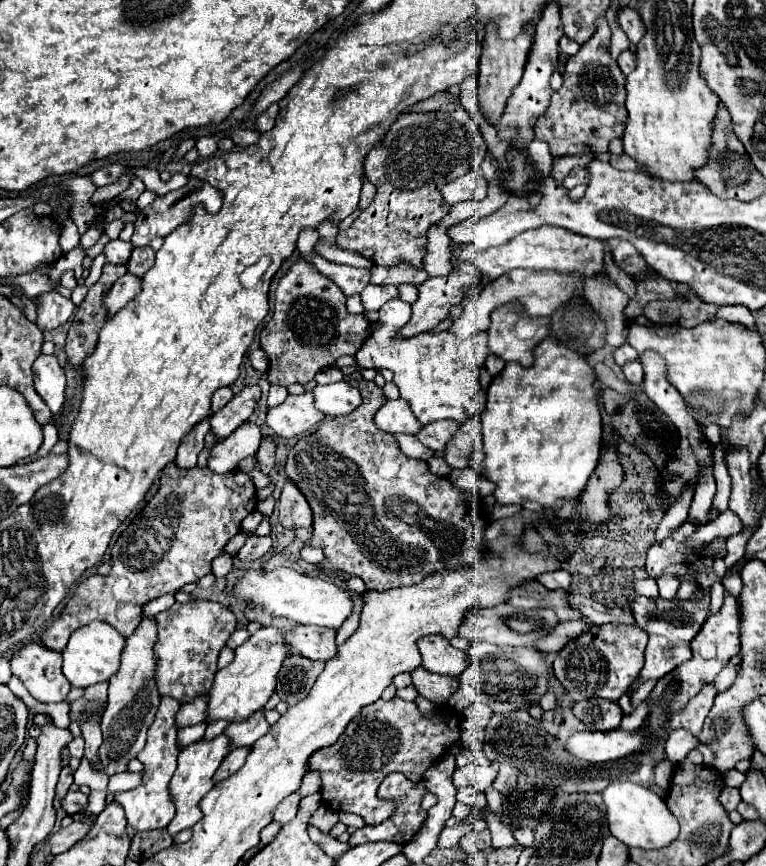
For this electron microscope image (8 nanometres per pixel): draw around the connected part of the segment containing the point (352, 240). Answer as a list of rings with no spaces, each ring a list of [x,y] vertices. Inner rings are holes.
[[[463,106],[453,112],[439,110],[403,114],[389,130],[389,136],[369,152],[365,160],[365,176],[377,186],[377,194],[353,226],[339,232],[337,244],[379,266],[397,264],[399,260],[409,260],[409,264],[421,266],[427,230],[433,224],[439,224],[451,210],[451,204],[441,196],[441,188],[471,168],[479,168],[485,152],[487,144],[475,120]]]

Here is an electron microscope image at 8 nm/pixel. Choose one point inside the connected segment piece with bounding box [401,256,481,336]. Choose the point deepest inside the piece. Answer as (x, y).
(437, 295)

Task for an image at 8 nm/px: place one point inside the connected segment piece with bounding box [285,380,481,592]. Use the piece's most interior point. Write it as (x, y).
(379, 515)

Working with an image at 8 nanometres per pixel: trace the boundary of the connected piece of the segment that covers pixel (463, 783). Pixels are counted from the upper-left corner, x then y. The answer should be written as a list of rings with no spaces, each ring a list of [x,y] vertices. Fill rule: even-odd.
[[[470,763],[457,768],[452,775],[457,790],[457,800],[467,804],[473,812],[483,810],[487,806],[485,791],[492,786],[496,775],[497,771],[493,766]]]

